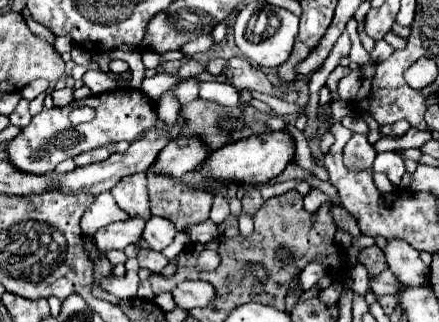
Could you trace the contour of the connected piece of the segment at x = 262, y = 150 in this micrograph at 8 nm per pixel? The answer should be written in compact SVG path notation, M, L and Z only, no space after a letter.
M272 131L254 135L248 139L240 139L236 143L224 145L222 149L210 153L210 157L204 161L202 171L208 177L216 177L222 181L238 181L246 185L264 185L276 175L280 175L288 163L294 161L296 155L296 143L290 131Z

